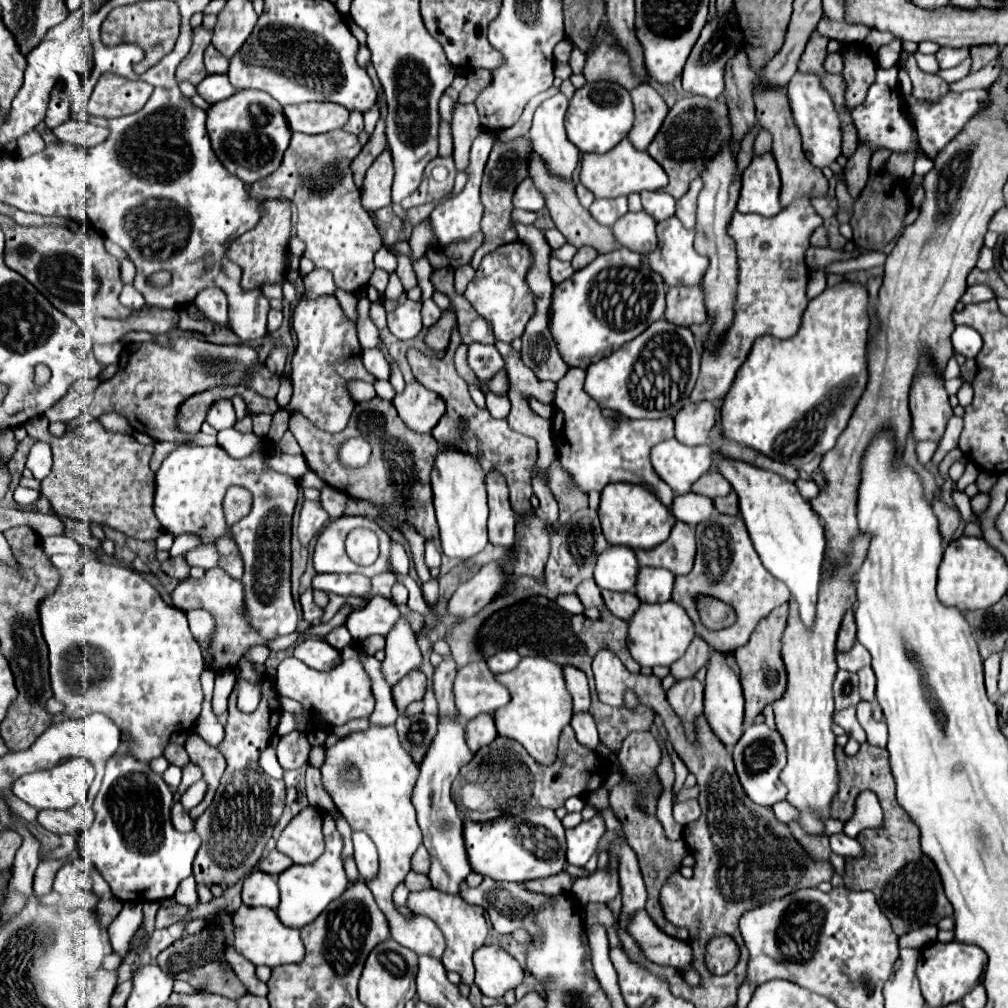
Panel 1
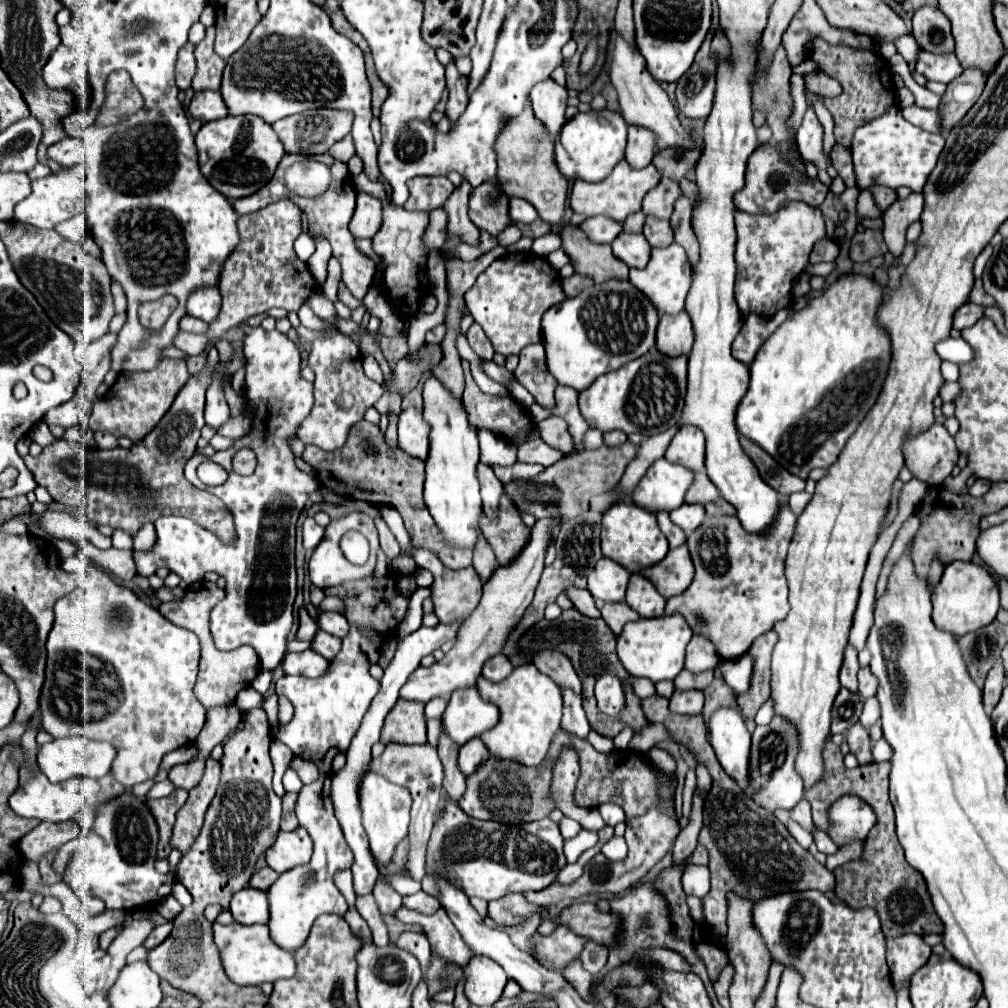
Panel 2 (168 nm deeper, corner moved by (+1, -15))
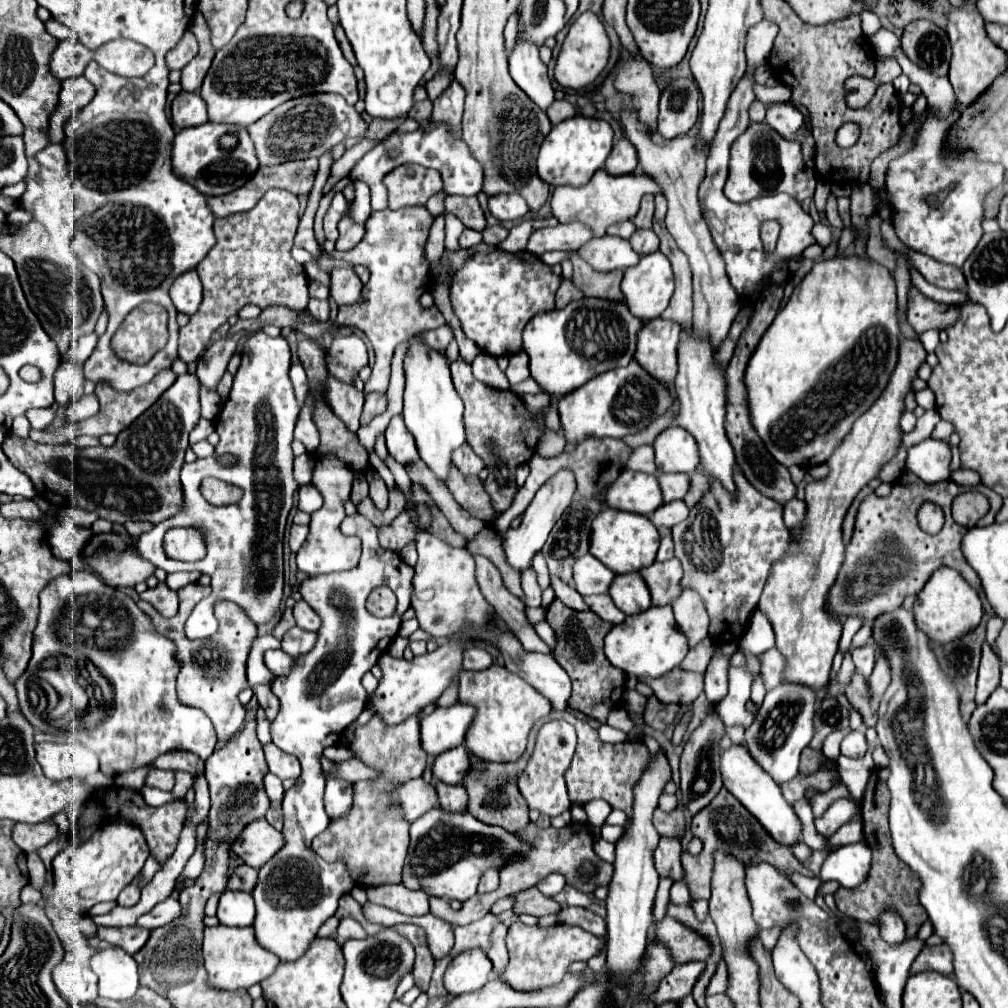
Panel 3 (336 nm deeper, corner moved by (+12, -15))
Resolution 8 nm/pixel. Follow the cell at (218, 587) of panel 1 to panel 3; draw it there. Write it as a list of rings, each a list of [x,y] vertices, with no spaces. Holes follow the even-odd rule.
[[[199,582],[186,584],[184,588],[178,590],[180,608],[178,608],[178,614],[172,616],[172,618],[164,618],[162,614],[158,614],[154,610],[154,606],[150,606],[144,600],[140,600],[138,606],[152,618],[156,630],[160,634],[168,636],[178,648],[178,660],[182,664],[180,674],[178,674],[178,684],[176,684],[178,700],[186,706],[204,710],[206,716],[212,720],[212,724],[216,728],[218,740],[226,742],[244,724],[244,706],[238,700],[238,692],[248,688],[246,660],[248,660],[252,640],[256,638],[256,626],[246,618],[246,614],[240,606],[230,604],[228,606],[228,626],[226,626],[226,630],[224,630],[224,626],[220,626],[216,636],[210,636],[208,640],[196,640],[196,642],[188,640],[186,634],[184,634],[184,622],[190,616],[192,608],[198,604],[198,600],[206,598],[208,594],[210,594],[210,586],[202,586]]]

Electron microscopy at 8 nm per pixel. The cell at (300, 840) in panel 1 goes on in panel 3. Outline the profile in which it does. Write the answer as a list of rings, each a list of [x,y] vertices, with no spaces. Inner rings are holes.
[[[266,820],[248,824],[240,840],[236,840],[236,844],[232,846],[232,850],[252,868],[260,868],[282,848],[284,848],[284,834],[272,828]]]

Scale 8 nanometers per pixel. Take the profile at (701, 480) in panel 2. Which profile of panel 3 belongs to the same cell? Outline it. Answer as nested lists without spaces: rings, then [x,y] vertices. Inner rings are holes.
[[[660,474],[660,488],[664,492],[664,500],[682,500],[690,488],[690,476],[688,474]]]

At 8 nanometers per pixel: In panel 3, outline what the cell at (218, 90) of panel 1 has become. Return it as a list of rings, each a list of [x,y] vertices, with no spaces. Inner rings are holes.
[[[182,90],[172,102],[172,120],[178,128],[200,126],[208,122],[208,108],[200,98],[200,94]]]

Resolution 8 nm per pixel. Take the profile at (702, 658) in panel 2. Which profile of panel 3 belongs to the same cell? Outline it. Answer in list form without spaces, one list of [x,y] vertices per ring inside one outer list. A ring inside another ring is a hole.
[[[688,590],[672,602],[672,608],[676,622],[688,640],[688,648],[692,650],[708,636],[708,614],[704,612],[704,604],[696,592]]]

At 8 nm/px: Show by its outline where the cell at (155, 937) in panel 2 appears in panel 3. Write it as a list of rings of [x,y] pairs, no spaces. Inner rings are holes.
[[[126,926],[126,928],[98,928],[98,938],[120,946],[128,954],[136,954],[148,940],[150,930],[142,930],[136,926]]]

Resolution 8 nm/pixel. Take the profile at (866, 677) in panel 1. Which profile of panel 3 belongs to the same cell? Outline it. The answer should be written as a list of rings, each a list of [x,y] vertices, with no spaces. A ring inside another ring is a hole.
[[[868,642],[864,648],[856,648],[852,650],[852,660],[856,666],[856,672],[860,672],[864,678],[868,678],[872,674],[874,662],[876,662],[876,648],[872,648],[872,642]]]

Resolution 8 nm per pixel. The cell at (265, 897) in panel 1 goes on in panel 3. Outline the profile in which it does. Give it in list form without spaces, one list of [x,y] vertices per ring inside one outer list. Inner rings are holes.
[[[226,890],[220,896],[218,920],[224,926],[252,926],[254,922],[254,898],[248,892]]]

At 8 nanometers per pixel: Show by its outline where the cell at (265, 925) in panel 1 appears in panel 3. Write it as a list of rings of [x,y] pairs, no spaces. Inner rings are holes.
[[[214,926],[204,930],[204,968],[208,972],[208,984],[212,988],[224,988],[224,990],[240,990],[250,988],[252,984],[262,982],[264,978],[272,976],[276,972],[276,966],[280,964],[280,958],[268,950],[264,950],[256,938],[254,928],[228,928],[228,926]]]

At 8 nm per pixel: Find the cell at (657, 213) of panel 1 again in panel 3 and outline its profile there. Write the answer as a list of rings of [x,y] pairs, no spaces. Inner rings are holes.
[[[636,230],[636,232],[632,234],[632,238],[630,238],[630,244],[632,244],[632,248],[634,248],[640,256],[644,256],[644,254],[656,252],[660,240],[658,240],[658,236],[654,234],[654,230]]]

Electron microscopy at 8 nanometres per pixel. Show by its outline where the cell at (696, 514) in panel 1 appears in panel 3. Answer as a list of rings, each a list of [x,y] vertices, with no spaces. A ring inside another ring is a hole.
[[[674,500],[674,502],[670,502],[670,504],[662,504],[662,506],[650,516],[650,520],[652,520],[652,524],[654,524],[656,528],[660,528],[660,526],[672,528],[672,526],[680,524],[680,522],[686,520],[686,518],[688,518],[688,506],[686,506],[682,500]]]

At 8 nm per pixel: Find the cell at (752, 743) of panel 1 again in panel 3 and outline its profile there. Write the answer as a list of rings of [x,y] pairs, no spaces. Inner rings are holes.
[[[780,684],[766,694],[764,704],[746,730],[746,748],[758,766],[772,776],[776,784],[784,784],[798,774],[798,760],[802,750],[812,740],[812,716],[818,708],[816,696],[806,688],[796,688],[790,684]]]

